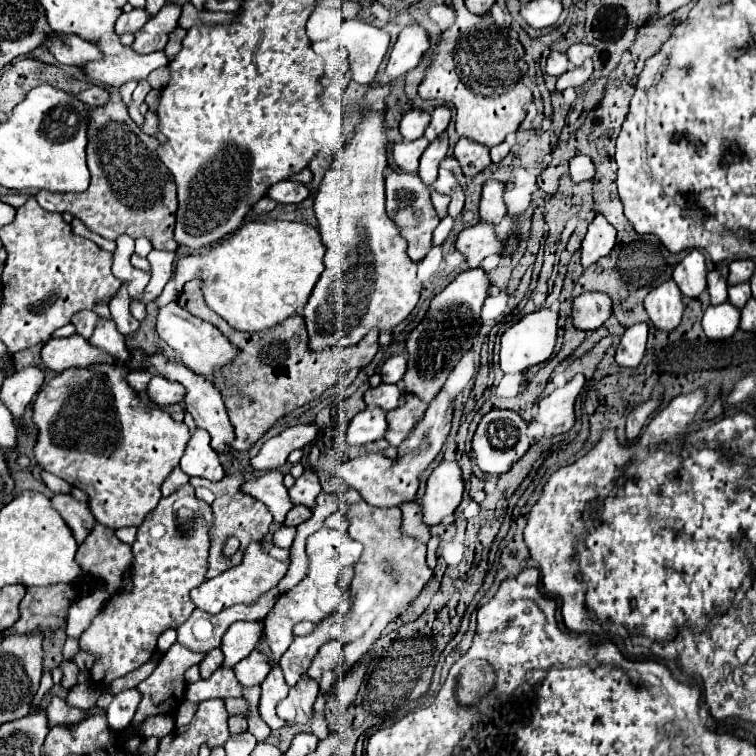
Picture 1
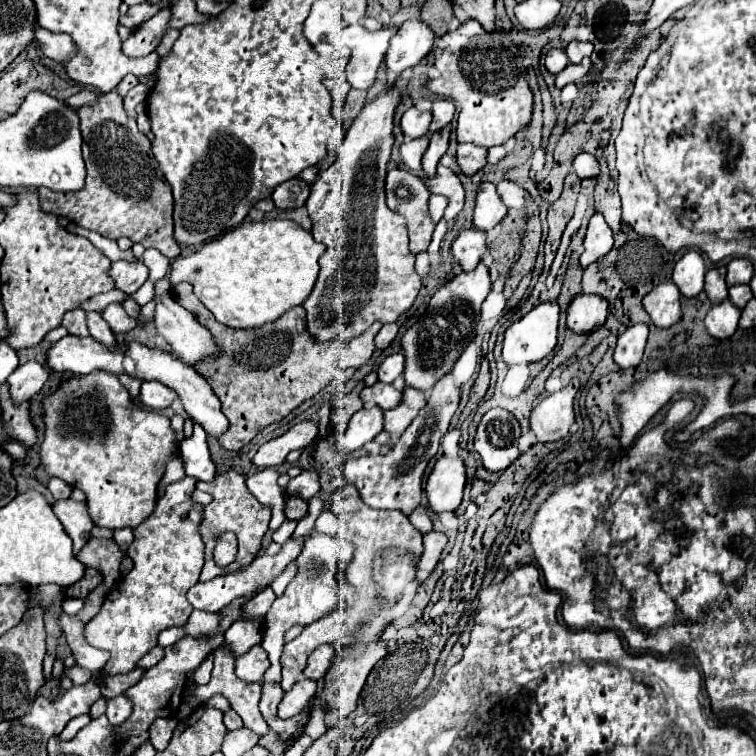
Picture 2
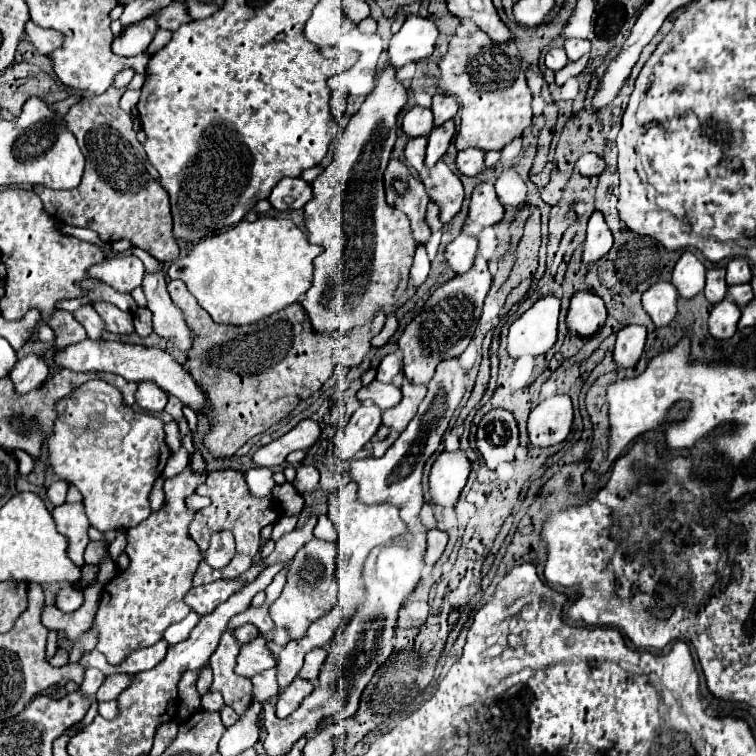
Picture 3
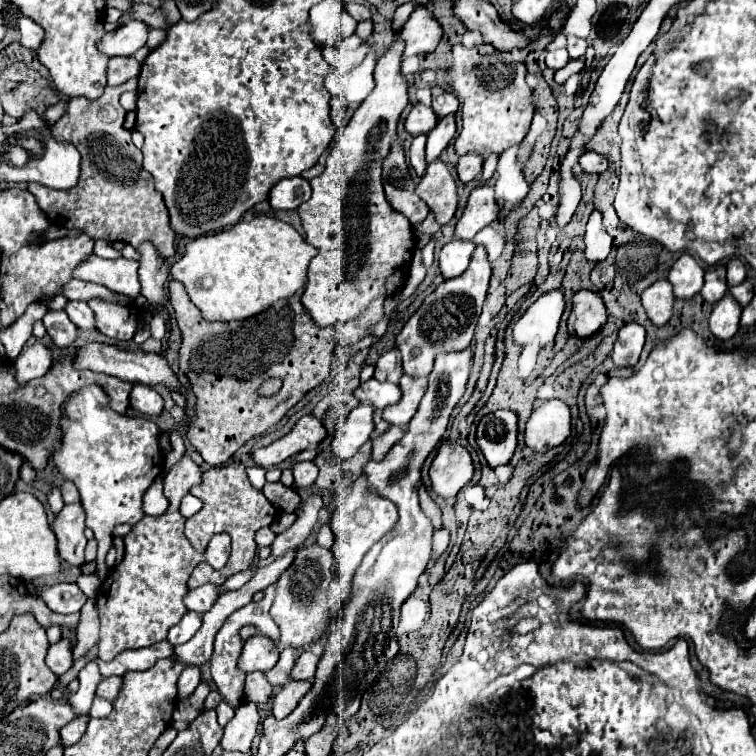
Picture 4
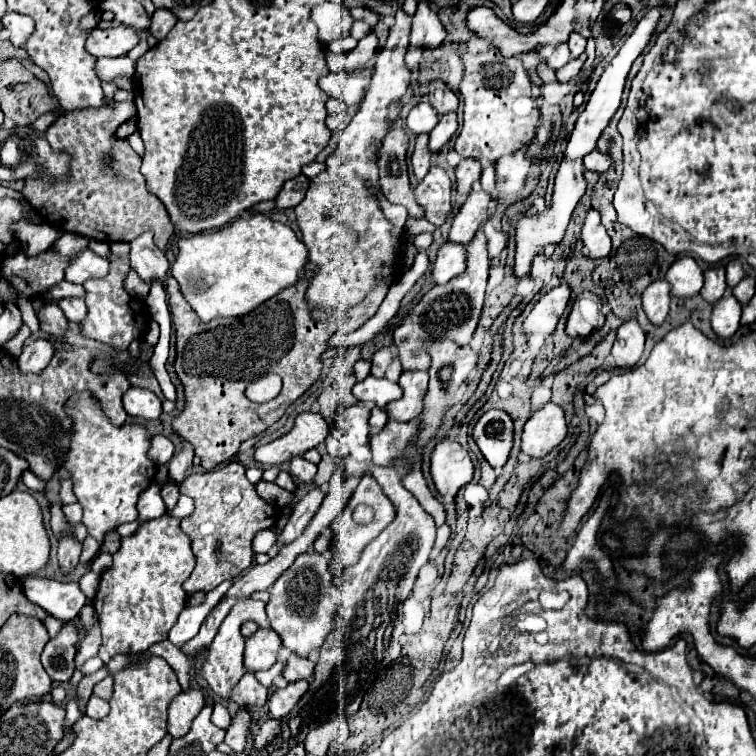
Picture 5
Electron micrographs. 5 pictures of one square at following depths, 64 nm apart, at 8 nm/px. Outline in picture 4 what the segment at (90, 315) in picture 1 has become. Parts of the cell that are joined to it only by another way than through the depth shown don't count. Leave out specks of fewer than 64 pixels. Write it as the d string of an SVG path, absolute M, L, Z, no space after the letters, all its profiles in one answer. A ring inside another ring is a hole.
M48 310L46 316L42 318L52 342L58 346L58 348L68 348L76 342L78 338L78 328L76 324L72 324L72 320L66 316L64 310Z

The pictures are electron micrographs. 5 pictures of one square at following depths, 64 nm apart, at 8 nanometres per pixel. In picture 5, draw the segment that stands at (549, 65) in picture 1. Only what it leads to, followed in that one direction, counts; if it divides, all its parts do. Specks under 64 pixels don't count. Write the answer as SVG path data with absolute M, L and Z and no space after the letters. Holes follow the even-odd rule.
M560 44L560 46L556 46L554 54L546 60L546 64L548 64L550 68L558 70L558 68L562 68L564 64L568 64L570 60L572 60L572 56L570 56L570 50L568 50L568 44Z

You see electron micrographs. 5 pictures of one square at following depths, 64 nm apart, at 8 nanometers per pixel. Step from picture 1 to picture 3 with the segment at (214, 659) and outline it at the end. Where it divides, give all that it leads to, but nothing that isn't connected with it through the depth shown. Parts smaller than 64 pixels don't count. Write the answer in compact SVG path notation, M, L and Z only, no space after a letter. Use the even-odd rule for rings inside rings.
M204 666L204 668L200 670L200 676L198 676L198 680L196 683L196 687L200 696L208 693L212 680L213 675L210 666Z

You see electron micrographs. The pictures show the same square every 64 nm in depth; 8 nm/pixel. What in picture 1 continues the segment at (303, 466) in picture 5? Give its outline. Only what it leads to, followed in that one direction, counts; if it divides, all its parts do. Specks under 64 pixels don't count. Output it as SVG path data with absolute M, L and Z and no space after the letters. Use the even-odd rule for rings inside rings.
M306 470L288 492L290 492L290 500L292 500L294 506L302 504L302 506L314 510L316 508L316 498L322 492L322 486L320 486L318 476L314 472Z

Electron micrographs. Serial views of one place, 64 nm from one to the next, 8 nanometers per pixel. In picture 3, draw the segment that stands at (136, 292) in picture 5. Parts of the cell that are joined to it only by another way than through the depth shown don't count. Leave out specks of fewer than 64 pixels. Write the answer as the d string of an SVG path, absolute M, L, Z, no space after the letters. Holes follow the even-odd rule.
M136 256L106 258L102 264L90 268L90 276L112 286L116 292L126 292L126 294L142 284L144 274L146 268Z

